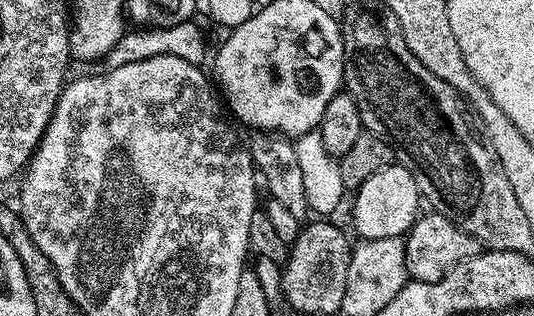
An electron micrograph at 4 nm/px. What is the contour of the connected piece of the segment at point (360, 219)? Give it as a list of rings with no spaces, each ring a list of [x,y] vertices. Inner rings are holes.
[[[394,163],[371,175],[371,178],[356,190],[354,197],[351,217],[356,236],[362,240],[374,241],[404,236],[419,216],[421,194],[414,176],[404,165]]]

